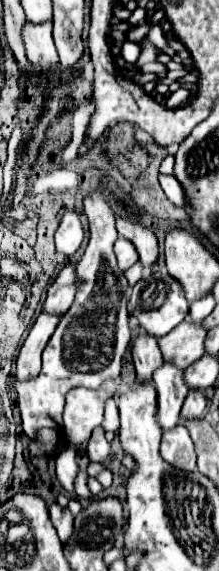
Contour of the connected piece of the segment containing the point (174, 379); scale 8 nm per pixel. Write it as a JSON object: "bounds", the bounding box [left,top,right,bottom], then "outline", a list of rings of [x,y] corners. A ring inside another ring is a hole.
{"bounds":[153,362,189,430],"outline":[[[163,362],[161,368],[153,372],[153,382],[157,388],[157,402],[159,402],[159,424],[163,430],[169,430],[177,426],[181,404],[189,392],[183,378],[185,370],[177,370],[175,366],[169,366],[169,362]]]}

